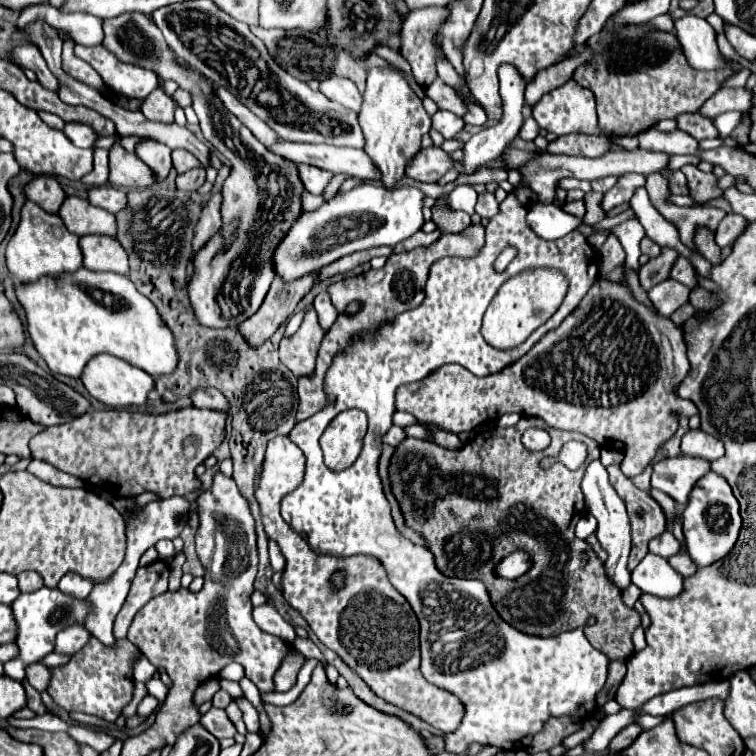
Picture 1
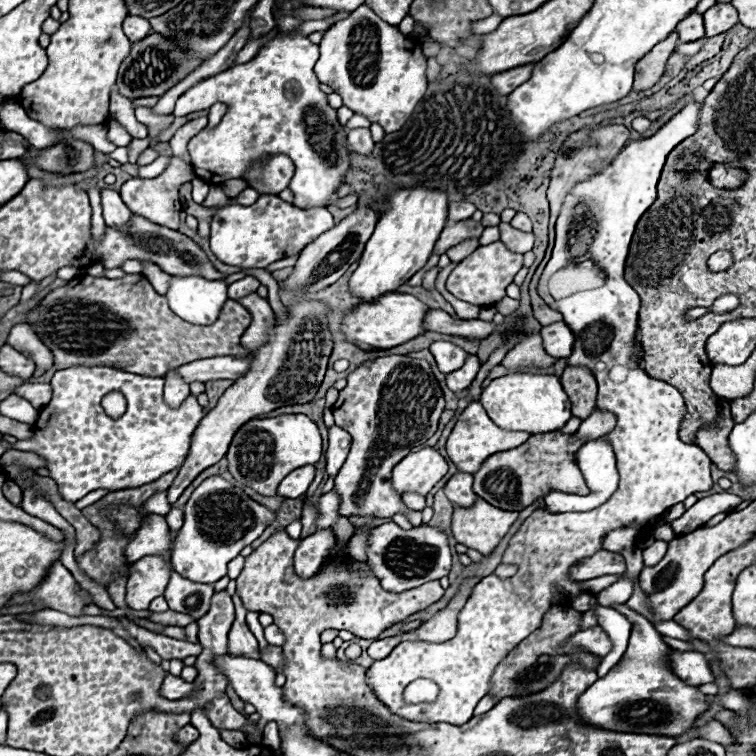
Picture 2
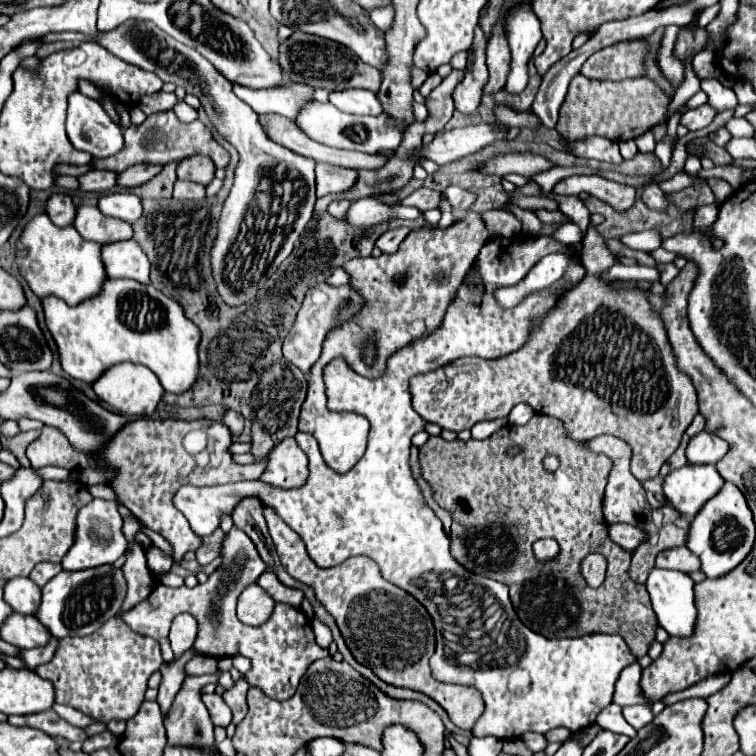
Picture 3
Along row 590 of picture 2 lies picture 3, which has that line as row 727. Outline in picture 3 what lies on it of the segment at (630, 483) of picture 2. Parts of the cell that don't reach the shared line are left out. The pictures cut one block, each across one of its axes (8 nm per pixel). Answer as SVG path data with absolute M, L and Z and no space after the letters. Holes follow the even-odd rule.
M516 236L512 240L490 238L474 262L478 280L474 284L464 280L446 308L442 324L432 334L412 340L404 348L396 350L388 358L386 372L382 376L372 380L364 378L342 358L334 358L324 366L328 410L356 412L366 416L370 422L366 454L346 474L338 474L324 464L318 442L314 442L312 434L298 432L296 442L310 460L306 486L282 490L270 488L260 480L250 480L210 488L184 486L174 496L176 508L184 512L198 536L212 534L220 526L222 512L232 514L240 498L254 494L262 504L274 508L296 534L300 534L310 558L320 568L342 564L352 556L372 558L384 580L412 594L432 616L436 628L436 652L430 658L432 676L440 682L474 686L482 694L484 714L472 728L472 734L478 738L494 736L500 740L512 740L520 738L524 732L546 734L560 726L572 732L586 728L594 724L600 710L612 702L614 684L622 668L636 660L620 636L588 634L580 638L550 640L522 626L512 610L508 588L502 592L492 590L492 586L486 584L486 578L470 576L460 564L456 564L450 554L450 540L444 534L440 520L424 504L422 492L410 474L410 440L416 432L424 430L426 422L412 410L408 380L462 356L498 360L520 350L532 330L538 328L544 316L556 308L568 288L576 286L584 278L586 270L580 262L572 262L564 280L552 284L552 288L532 292L532 296L516 308L500 308L496 304L494 288L518 284L540 258L552 252L568 252L568 246L546 236ZM498 608L504 610L506 624L504 628L494 628L494 634L490 634L488 640L488 634L482 628Z

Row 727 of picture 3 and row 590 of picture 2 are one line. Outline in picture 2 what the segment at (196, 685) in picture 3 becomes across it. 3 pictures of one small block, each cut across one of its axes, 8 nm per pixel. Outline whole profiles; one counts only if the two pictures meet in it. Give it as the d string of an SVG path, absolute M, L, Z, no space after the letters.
M170 568L170 582L164 590L164 598L172 610L194 616L196 620L204 616L210 608L210 598L214 594L214 586L210 584L194 584L192 580L182 578L174 568Z

